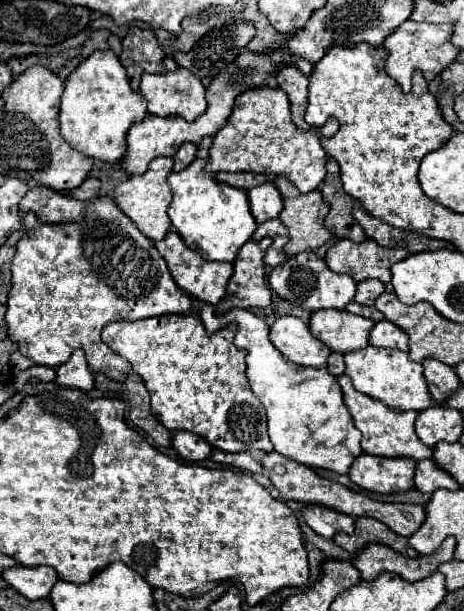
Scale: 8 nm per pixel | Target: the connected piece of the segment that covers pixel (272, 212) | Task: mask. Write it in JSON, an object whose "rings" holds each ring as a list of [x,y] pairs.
{"rings":[[[267,181],[265,185],[257,185],[249,191],[249,205],[251,205],[253,217],[259,223],[263,223],[267,219],[275,219],[281,213],[283,199],[281,199],[281,193],[275,189],[275,185]]]}

